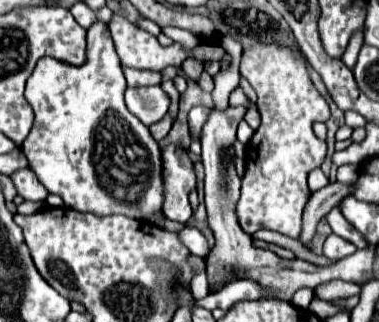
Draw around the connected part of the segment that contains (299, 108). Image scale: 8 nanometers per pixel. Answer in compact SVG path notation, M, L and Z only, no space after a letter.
M256 45L242 53L240 73L258 93L262 125L246 145L246 175L238 201L238 221L246 233L272 229L298 239L302 209L310 197L306 177L326 157L326 143L312 131L312 123L330 117L328 103L312 85L298 55L278 45Z

